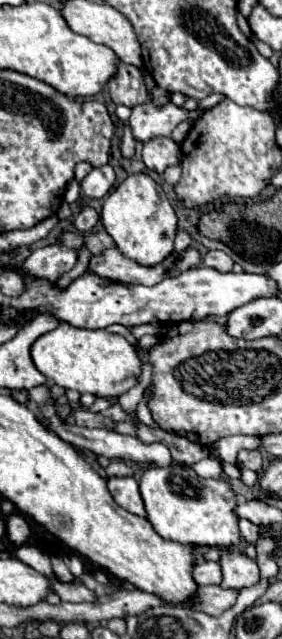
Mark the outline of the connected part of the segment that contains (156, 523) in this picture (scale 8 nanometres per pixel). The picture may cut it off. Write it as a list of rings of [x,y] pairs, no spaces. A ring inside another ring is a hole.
[[[172,461],[168,467],[148,467],[140,477],[140,495],[146,507],[146,519],[158,535],[178,543],[202,547],[230,547],[242,541],[238,517],[234,515],[236,493],[222,479],[204,479],[192,467]]]

